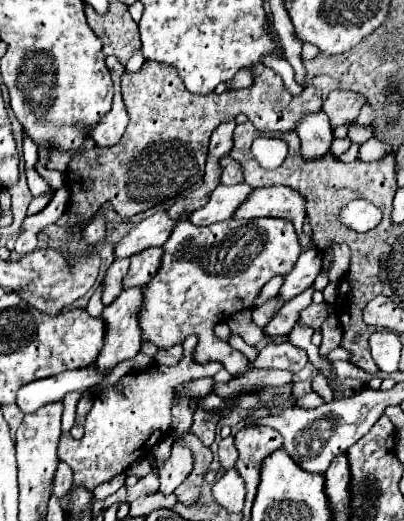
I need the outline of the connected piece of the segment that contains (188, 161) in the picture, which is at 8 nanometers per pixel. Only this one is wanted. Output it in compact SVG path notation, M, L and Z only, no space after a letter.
M145 62L143 68L137 74L125 72L121 78L121 90L123 90L123 102L129 112L129 126L123 134L123 138L111 146L111 148L91 148L81 150L73 156L65 170L65 186L71 192L67 216L61 216L57 220L57 226L73 226L79 222L87 222L95 216L95 212L103 204L111 204L111 208L123 216L131 218L143 210L149 210L169 198L177 198L185 194L187 190L195 188L203 180L205 172L205 156L207 156L207 144L213 134L213 130L229 120L235 120L237 114L247 114L247 118L259 128L261 132L293 132L297 128L297 120L305 114L313 114L321 110L321 90L315 86L307 86L301 96L291 96L281 80L279 74L275 74L271 68L257 64L253 68L253 84L243 90L227 90L223 94L209 94L209 96L193 96L185 84L181 84L181 78L173 68L161 64L161 62Z

